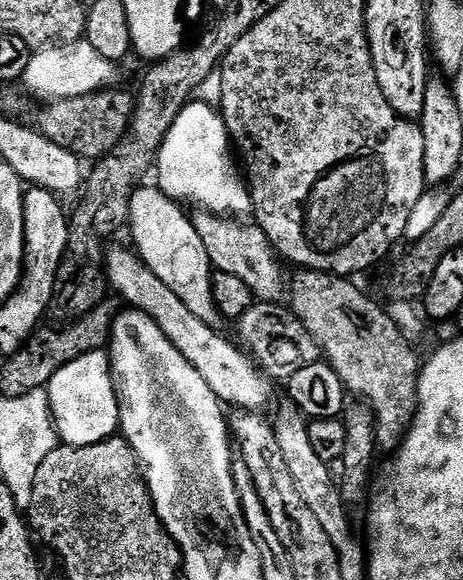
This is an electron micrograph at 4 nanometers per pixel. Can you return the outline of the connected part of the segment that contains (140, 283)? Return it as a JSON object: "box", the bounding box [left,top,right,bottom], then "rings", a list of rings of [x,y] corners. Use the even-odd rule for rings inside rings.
{"box":[103,247,270,413],"rings":[[[117,247],[114,251],[110,250],[103,260],[112,294],[114,291],[114,296],[122,295],[130,308],[147,313],[147,317],[151,317],[155,325],[163,329],[171,345],[175,345],[175,349],[179,349],[179,353],[195,367],[199,377],[211,385],[211,393],[215,393],[222,404],[229,406],[230,403],[237,407],[233,409],[245,413],[261,413],[269,403],[270,384],[254,367],[252,360],[234,342],[228,343],[216,331],[216,326],[199,321],[199,317],[195,317],[195,313],[191,313],[191,309],[187,309],[187,305],[183,305],[183,301],[179,301],[179,297],[175,297],[175,293],[171,293],[171,289],[167,289],[159,277],[155,277],[155,273],[151,273],[140,255],[129,251]]]}

